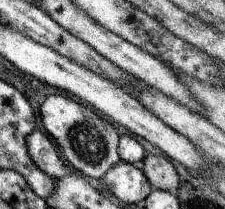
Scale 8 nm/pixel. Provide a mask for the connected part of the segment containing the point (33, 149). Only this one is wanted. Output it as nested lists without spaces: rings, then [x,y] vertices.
[[[34,129],[27,137],[27,149],[29,157],[36,163],[36,166],[43,170],[53,179],[64,179],[67,174],[71,173],[71,168],[60,160],[56,148],[44,136],[40,130]]]

